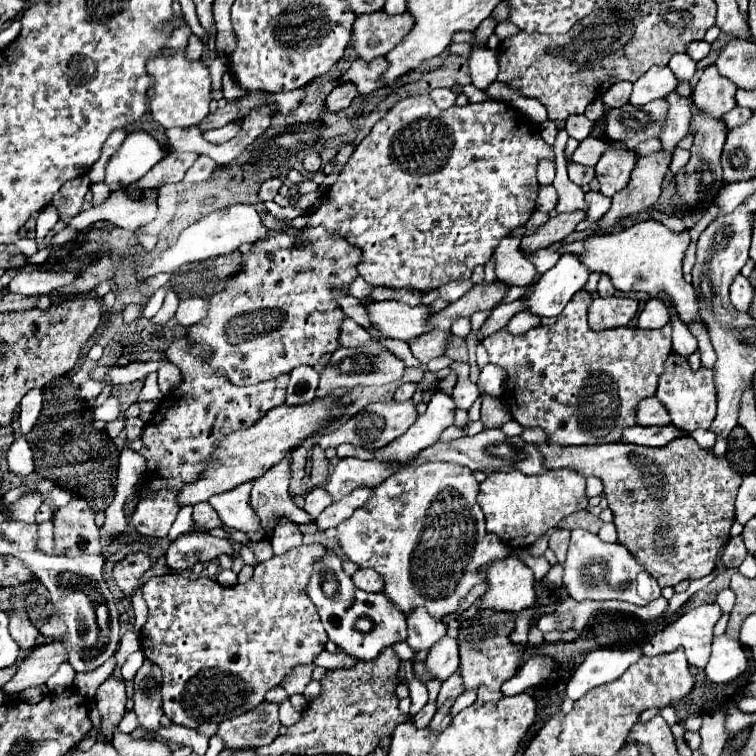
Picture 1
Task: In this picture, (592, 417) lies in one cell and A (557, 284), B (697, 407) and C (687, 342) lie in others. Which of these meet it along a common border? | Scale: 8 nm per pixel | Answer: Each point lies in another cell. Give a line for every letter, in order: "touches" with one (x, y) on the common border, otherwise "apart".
A: touches (569, 300)
B: touches (661, 372)
C: touches (671, 335)

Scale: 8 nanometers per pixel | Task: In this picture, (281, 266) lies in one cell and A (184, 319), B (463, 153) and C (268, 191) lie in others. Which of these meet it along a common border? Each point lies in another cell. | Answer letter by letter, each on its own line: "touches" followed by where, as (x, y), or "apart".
A: touches (204, 317)
B: touches (344, 238)
C: apart

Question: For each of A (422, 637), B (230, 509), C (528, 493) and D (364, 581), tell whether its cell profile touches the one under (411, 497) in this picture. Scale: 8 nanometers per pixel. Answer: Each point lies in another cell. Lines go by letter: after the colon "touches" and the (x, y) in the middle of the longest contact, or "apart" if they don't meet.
A: touches (426, 610)
B: apart
C: touches (485, 520)
D: touches (377, 573)

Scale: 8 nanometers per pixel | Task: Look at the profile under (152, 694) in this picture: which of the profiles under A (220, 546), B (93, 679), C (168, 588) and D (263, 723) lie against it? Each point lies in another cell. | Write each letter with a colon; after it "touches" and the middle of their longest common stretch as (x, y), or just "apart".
A: apart
B: apart
C: touches (161, 683)
D: apart

